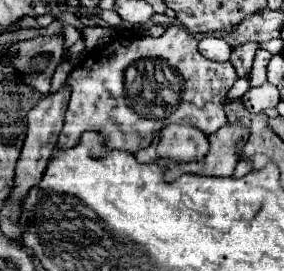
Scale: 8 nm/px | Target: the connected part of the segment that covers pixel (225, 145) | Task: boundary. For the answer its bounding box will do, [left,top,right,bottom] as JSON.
[166,121,248,181]

